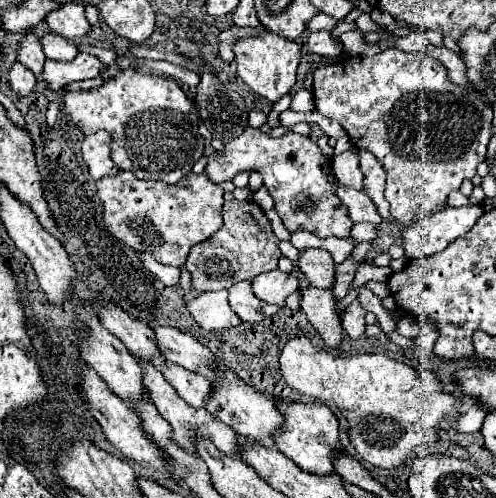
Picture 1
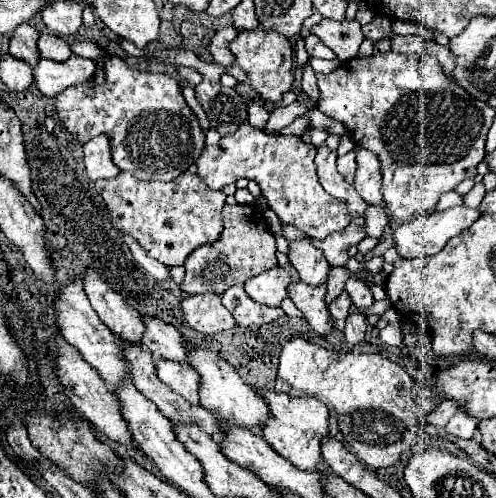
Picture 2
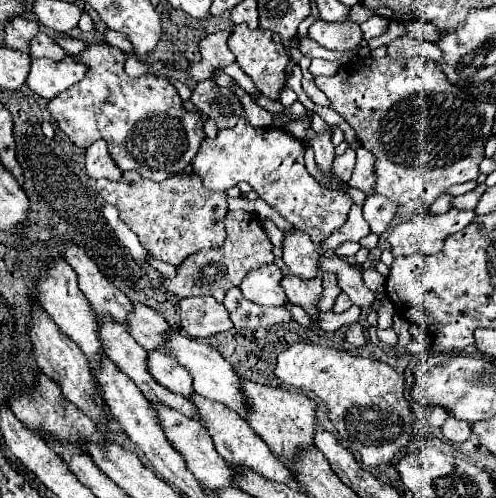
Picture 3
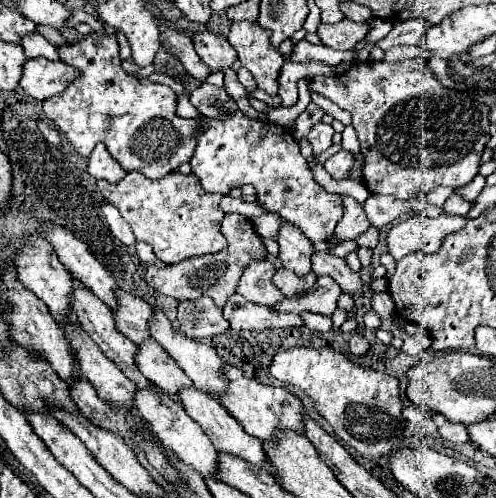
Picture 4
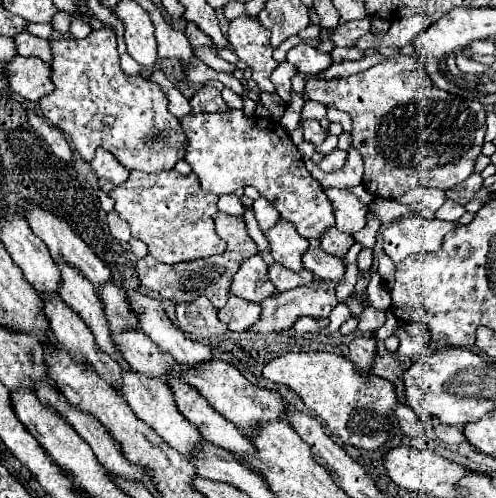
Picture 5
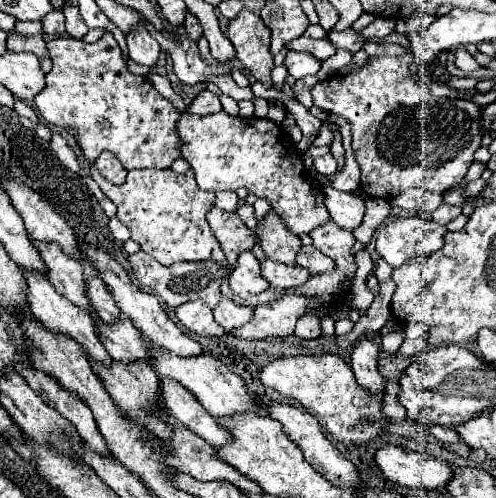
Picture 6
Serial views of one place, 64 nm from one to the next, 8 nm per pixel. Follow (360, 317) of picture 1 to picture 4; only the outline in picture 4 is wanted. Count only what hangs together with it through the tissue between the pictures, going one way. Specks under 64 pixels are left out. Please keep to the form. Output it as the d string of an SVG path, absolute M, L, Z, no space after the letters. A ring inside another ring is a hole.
M352 334L348 346L350 346L350 354L352 354L354 358L362 358L362 356L366 356L368 350L370 350L370 344L368 344L368 340L366 340L362 334Z

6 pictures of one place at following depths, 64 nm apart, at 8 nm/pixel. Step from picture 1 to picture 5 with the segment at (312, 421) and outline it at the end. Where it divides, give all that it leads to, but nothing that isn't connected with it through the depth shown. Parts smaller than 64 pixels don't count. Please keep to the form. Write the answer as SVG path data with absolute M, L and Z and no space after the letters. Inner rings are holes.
M212 358L200 366L180 366L180 372L174 374L180 376L186 384L190 384L194 390L198 390L208 400L208 404L216 412L220 412L228 422L236 424L236 428L248 430L260 420L276 420L282 418L286 412L286 402L282 400L282 396L272 390L260 390L252 386L234 366L222 360Z

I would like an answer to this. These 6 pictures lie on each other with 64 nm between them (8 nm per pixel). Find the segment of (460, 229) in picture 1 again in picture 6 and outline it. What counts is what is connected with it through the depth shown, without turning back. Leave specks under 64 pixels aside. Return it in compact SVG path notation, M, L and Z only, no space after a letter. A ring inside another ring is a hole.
M420 216L388 218L376 230L376 252L392 266L398 268L410 258L430 256L444 244L446 226Z

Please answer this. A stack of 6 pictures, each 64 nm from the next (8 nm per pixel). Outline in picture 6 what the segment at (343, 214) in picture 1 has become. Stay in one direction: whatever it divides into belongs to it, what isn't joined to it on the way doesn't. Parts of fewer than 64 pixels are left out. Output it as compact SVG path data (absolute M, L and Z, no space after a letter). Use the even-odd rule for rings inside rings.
M184 112L176 122L180 154L196 174L202 190L222 192L248 188L258 198L268 200L270 208L280 214L282 222L294 234L310 234L330 220L324 206L322 186L304 168L302 158L282 126L268 118L232 118L226 112L196 116Z

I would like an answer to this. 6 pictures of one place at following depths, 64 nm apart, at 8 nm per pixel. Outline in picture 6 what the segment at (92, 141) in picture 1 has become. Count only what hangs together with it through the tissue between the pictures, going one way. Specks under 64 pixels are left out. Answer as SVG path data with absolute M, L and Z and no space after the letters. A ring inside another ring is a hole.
M102 152L100 158L96 160L96 168L112 184L124 184L126 182L128 172L120 164L120 160L116 160L116 156L112 156L112 152Z

